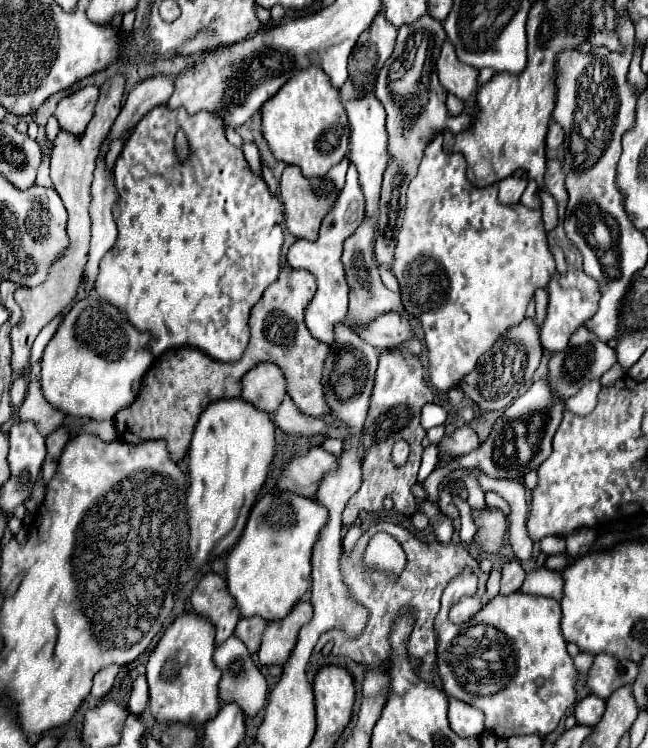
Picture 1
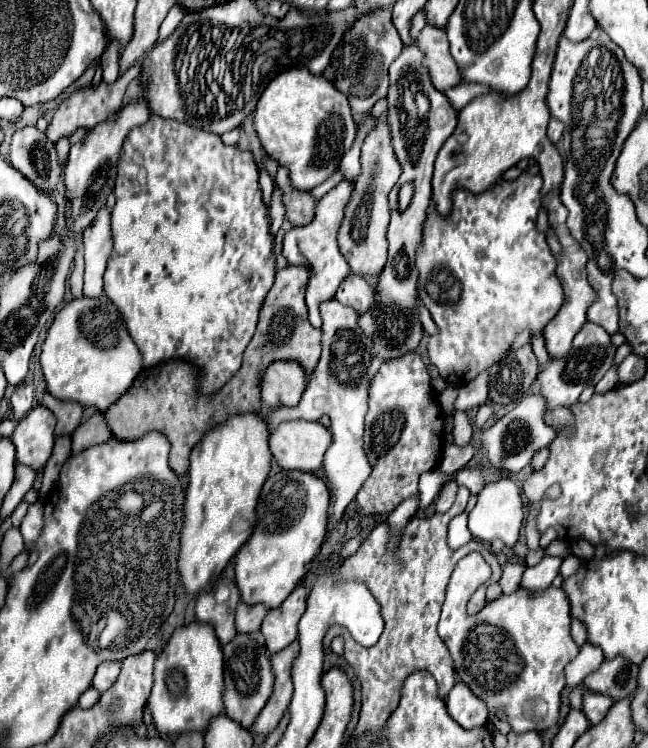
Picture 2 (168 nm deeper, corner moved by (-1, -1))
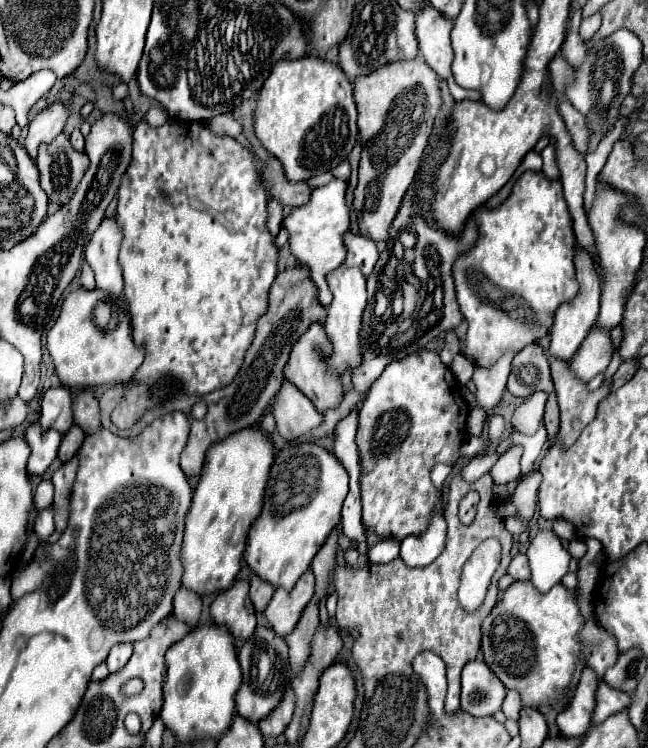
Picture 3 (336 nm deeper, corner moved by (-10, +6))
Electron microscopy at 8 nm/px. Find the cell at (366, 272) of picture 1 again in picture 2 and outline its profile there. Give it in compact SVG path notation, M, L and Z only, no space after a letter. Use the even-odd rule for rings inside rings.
M380 115L376 119L374 129L366 135L362 143L360 165L362 165L362 173L356 177L354 191L344 209L344 219L338 229L338 243L352 271L364 277L378 277L388 257L388 241L386 241L386 227L390 221L388 191L394 187L394 183L402 173L402 165L392 149L392 135L390 135L390 125L386 115Z

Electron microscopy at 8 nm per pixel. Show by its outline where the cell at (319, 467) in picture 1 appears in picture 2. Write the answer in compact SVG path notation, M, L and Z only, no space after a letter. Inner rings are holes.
M306 419L284 421L270 435L272 455L286 471L302 469L316 473L330 443L330 431L320 421Z

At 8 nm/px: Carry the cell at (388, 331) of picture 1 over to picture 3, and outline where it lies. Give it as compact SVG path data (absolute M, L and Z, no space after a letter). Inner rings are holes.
M347 232L345 246L347 246L345 264L349 268L359 268L361 274L367 278L373 272L375 262L379 258L379 250L377 250L375 242L367 242L367 238L359 238L359 234Z

